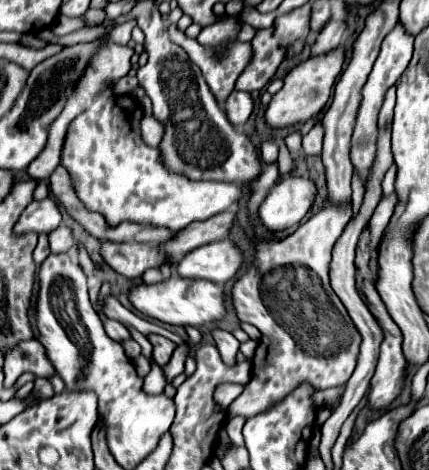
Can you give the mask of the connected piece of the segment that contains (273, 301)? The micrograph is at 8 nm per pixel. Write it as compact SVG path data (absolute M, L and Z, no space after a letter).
M324 207L318 215L302 223L290 237L282 241L260 243L256 247L256 261L248 269L248 273L244 273L240 281L234 285L232 303L238 319L254 325L262 333L262 337L252 357L252 379L244 385L242 395L236 397L234 403L226 409L228 417L230 415L254 417L262 411L262 407L270 407L282 401L288 393L292 393L296 387L304 383L310 387L326 389L326 387L344 385L348 381L348 375L352 375L352 367L356 365L356 355L360 347L360 333L356 331L354 323L348 319L348 313L344 311L338 297L324 283L330 273L332 247L342 235L350 215L352 209L338 211L338 209Z

